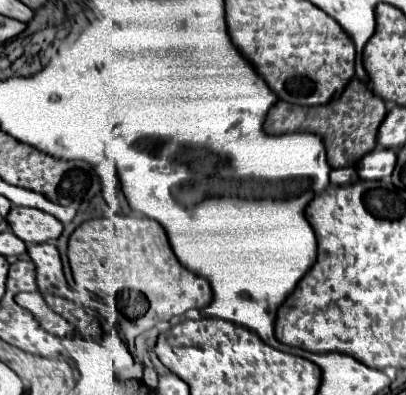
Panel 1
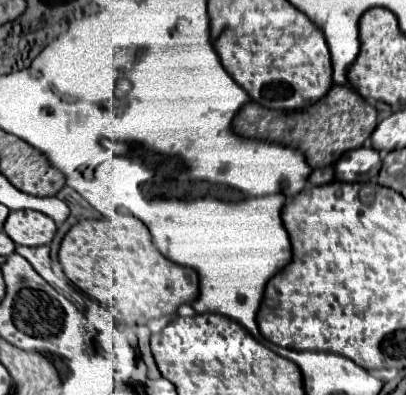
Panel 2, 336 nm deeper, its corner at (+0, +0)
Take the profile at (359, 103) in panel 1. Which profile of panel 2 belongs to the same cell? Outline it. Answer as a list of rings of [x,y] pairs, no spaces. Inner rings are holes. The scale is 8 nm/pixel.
[[[334,85],[324,99],[300,111],[272,111],[258,103],[246,103],[234,117],[234,133],[252,139],[270,139],[300,149],[312,169],[334,165],[346,151],[358,149],[378,125],[376,107],[360,97],[352,87]]]

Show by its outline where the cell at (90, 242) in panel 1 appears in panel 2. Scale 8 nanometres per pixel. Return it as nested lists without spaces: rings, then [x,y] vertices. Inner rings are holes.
[[[120,215],[120,217],[116,217],[116,219],[82,219],[82,221],[78,221],[68,233],[66,233],[66,237],[62,239],[62,245],[60,245],[60,253],[58,253],[58,257],[60,257],[60,263],[62,263],[62,269],[64,269],[64,273],[66,273],[66,277],[78,287],[78,289],[82,289],[84,293],[88,293],[90,297],[94,297],[94,299],[98,299],[102,305],[104,303],[108,303],[108,307],[116,307],[116,315],[112,315],[118,323],[124,323],[124,325],[146,325],[150,319],[158,319],[158,317],[164,317],[164,315],[174,315],[176,311],[178,311],[178,307],[180,305],[184,305],[184,303],[192,303],[192,301],[196,301],[198,299],[198,295],[200,295],[200,287],[198,287],[198,273],[194,271],[194,269],[184,269],[182,265],[176,265],[176,263],[172,263],[170,259],[166,259],[156,247],[154,247],[154,243],[152,243],[152,235],[150,235],[150,231],[148,231],[148,227],[140,221],[140,219],[136,219],[134,215]]]

